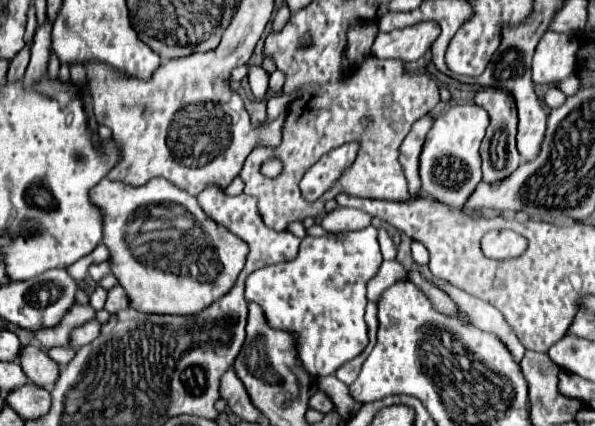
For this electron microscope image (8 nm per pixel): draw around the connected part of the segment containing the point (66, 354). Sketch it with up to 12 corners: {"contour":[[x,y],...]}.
{"contour":[[54,347],[48,355],[60,367],[74,355],[70,347]]}

